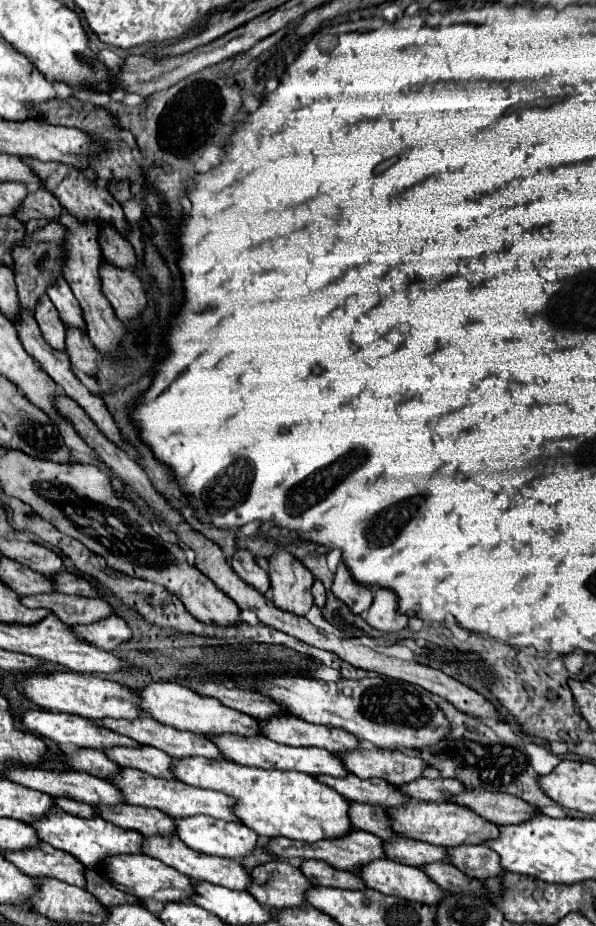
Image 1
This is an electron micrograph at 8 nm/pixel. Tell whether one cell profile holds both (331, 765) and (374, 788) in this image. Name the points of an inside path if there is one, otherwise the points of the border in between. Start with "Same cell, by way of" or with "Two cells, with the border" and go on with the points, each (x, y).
Two cells, with the border (316, 777), (320, 774), (323, 774), (330, 775), (336, 778), (341, 778), (347, 777), (347, 775), (350, 772)

